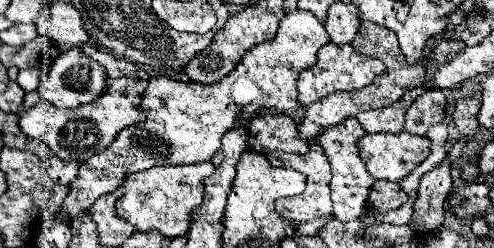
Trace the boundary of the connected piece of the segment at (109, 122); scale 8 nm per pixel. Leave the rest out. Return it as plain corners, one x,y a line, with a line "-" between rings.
87,42
87,58
99,62
107,72
107,88
95,102
83,104
73,110
55,108
47,102
39,102
35,108
29,108
19,118
19,128
23,130
23,134
45,142
61,160
85,162
91,156
109,148
117,132
121,132
127,126
145,122
145,112
141,110
141,98
151,76
141,66
127,60
119,60
113,54
107,54
105,50
97,50
89,42

